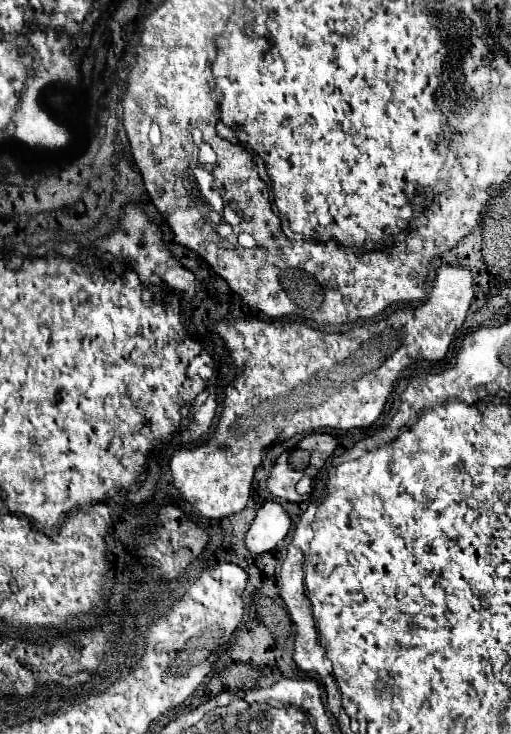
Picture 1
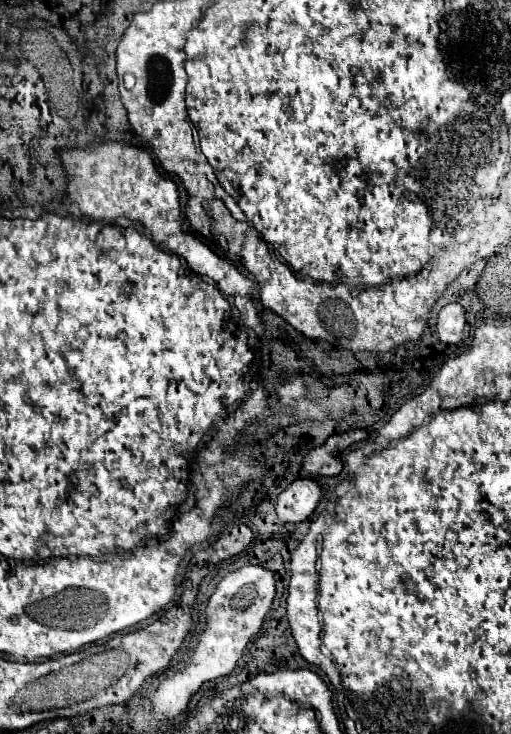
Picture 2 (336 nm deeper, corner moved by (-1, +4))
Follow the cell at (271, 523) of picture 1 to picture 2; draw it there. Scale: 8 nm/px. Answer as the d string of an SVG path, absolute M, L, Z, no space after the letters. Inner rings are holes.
M312 478L294 480L280 496L276 504L276 512L280 522L298 524L314 512L318 502L322 500L322 488Z

